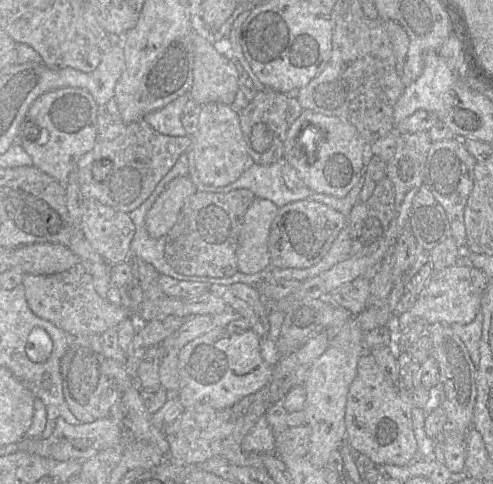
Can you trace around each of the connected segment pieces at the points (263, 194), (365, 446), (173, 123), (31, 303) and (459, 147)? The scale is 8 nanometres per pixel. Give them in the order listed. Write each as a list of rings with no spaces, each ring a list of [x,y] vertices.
[[[191,148],[187,151],[187,157],[188,177],[199,192],[228,193],[236,189],[249,189],[255,197],[268,199],[278,208],[290,202],[309,199],[310,195],[314,193],[303,184],[296,189],[289,189],[286,186],[282,175],[284,160],[268,165],[249,163],[236,181],[226,186],[213,187],[201,182]]]
[[[367,351],[358,360],[356,376],[349,388],[345,426],[346,442],[375,464],[406,466],[419,457],[418,444],[413,429],[412,406],[401,397],[397,387],[388,380],[373,356]]]
[[[184,93],[163,108],[152,111],[143,120],[156,131],[169,136],[187,135],[182,125],[182,112],[190,100],[189,93]]]
[[[79,263],[72,268],[53,275],[25,274],[21,283],[25,289],[28,306],[33,313],[61,328],[70,336],[96,334],[117,327],[124,320],[138,313],[144,299],[140,286],[126,287],[131,299],[131,307],[112,304],[98,295],[93,277]]]
[[[459,138],[432,142],[428,152],[424,184],[433,194],[436,201],[443,207],[450,224],[451,237],[458,247],[458,255],[469,255],[467,248],[464,209],[474,185],[474,167],[476,159],[468,152]]]

